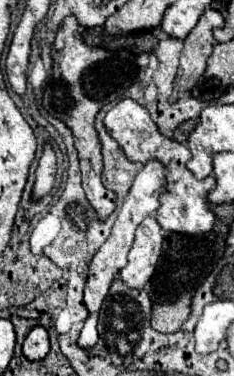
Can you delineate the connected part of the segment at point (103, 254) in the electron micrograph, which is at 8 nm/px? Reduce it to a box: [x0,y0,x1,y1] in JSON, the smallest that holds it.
[78,161,166,347]

